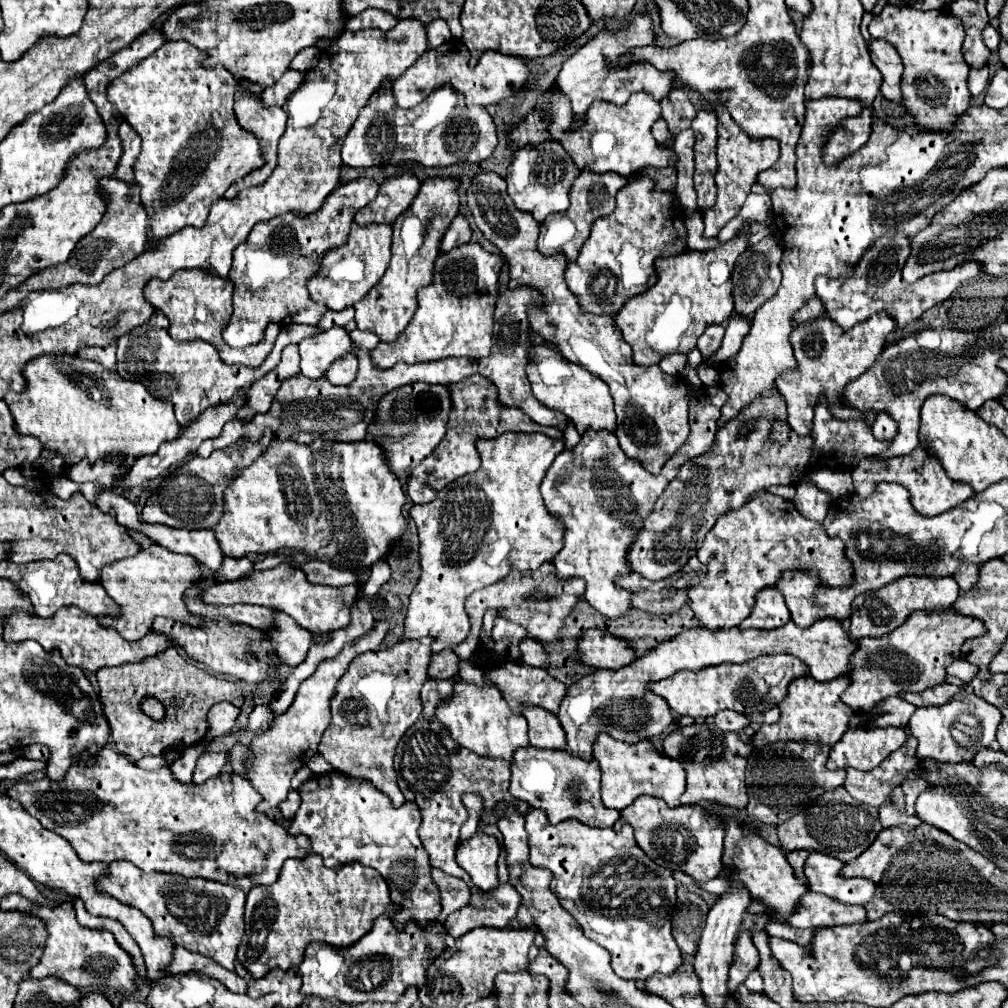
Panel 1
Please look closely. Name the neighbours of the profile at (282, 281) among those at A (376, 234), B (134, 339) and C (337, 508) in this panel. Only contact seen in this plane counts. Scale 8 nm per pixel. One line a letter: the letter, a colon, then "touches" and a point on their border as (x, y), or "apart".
A: touches (311, 297)
B: touches (298, 323)
C: apart

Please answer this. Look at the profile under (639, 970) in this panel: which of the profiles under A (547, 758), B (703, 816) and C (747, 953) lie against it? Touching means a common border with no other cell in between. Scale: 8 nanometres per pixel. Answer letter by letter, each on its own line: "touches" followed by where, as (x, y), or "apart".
A: touches (567, 819)
B: touches (644, 850)
C: apart

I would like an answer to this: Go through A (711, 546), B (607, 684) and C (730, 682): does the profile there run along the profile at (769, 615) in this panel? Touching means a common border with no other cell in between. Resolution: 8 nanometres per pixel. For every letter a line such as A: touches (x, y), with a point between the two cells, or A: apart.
A: touches (754, 601)
B: touches (762, 629)
C: apart

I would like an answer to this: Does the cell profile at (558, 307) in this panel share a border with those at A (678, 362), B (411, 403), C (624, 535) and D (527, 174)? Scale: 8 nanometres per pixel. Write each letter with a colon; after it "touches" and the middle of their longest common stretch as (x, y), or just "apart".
A: touches (667, 372)
B: apart
C: touches (633, 457)
D: touches (515, 205)

